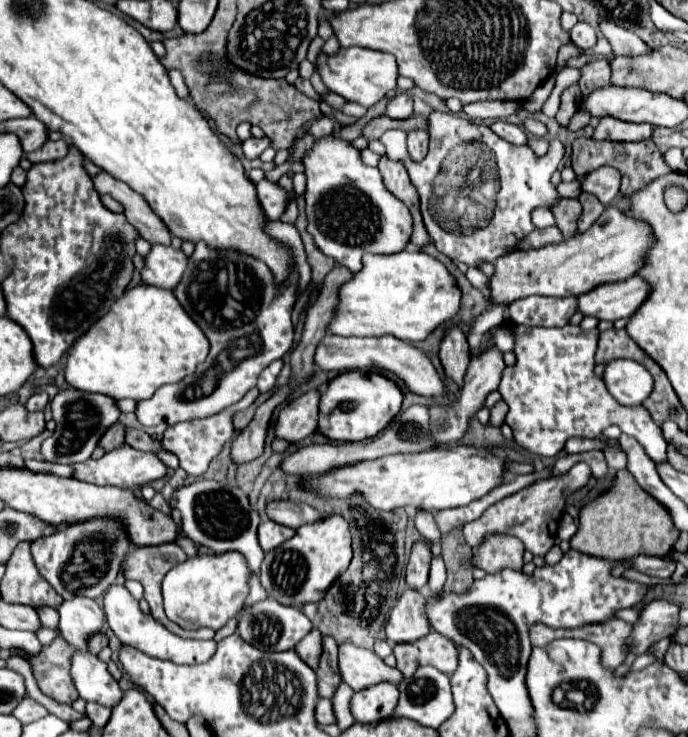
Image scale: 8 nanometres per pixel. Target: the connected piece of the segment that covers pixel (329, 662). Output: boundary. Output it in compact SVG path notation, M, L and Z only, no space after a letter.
M324 636L324 654L322 654L320 668L316 670L316 674L318 674L320 696L332 698L338 686L342 684L342 676L338 668L338 644L330 636Z

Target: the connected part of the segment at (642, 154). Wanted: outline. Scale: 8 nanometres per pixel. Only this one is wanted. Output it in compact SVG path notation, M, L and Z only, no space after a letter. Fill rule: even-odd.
M576 138L572 144L572 168L574 172L592 172L598 166L612 166L622 172L622 194L630 196L632 192L640 190L648 182L652 182L658 176L664 176L670 172L670 166L662 160L660 150L652 140L644 142L608 142L608 140L588 140L588 138Z

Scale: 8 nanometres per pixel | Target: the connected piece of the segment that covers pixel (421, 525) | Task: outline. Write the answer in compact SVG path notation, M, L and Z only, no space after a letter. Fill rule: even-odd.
M418 510L415 516L415 526L425 540L430 544L433 555L441 556L441 533L433 515L424 510Z

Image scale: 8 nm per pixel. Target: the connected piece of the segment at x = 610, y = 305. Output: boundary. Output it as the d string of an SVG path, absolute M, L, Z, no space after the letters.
M626 278L620 282L600 284L594 290L578 296L576 310L582 316L594 316L598 320L618 320L628 318L636 312L648 294L648 284L638 278Z

